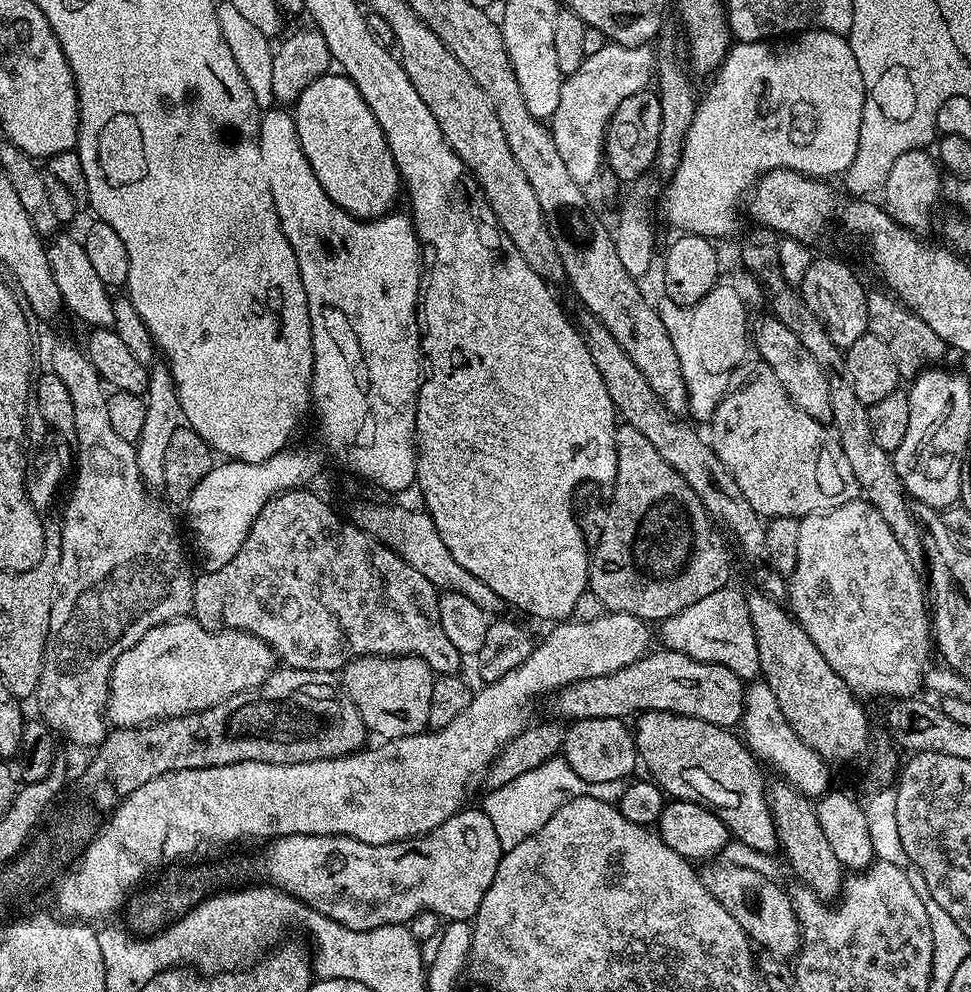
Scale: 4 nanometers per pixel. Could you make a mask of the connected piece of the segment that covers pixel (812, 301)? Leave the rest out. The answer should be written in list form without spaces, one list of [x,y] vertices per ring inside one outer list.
[[[824,256],[821,260],[820,257],[813,259],[798,285],[798,291],[804,297],[806,306],[810,306],[813,314],[824,323],[824,329],[830,334],[834,346],[846,350],[868,331],[868,292],[860,285],[860,280],[852,273],[850,265],[843,264],[832,256]]]

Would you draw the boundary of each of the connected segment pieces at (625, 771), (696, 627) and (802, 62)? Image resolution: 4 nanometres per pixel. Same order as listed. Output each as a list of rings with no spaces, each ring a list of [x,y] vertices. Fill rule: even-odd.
[[[586,718],[575,721],[564,733],[562,759],[587,784],[612,786],[615,785],[615,780],[623,781],[631,777],[631,772],[638,768],[638,757],[633,729],[626,725],[624,720],[618,718]]]
[[[732,587],[714,590],[714,594],[706,594],[706,598],[694,602],[694,606],[686,606],[686,610],[678,610],[678,614],[659,621],[658,640],[664,643],[661,645],[669,652],[686,654],[698,662],[721,664],[748,682],[760,671],[758,646],[754,626],[750,622],[748,597],[743,591],[740,593]]]
[[[814,30],[812,32],[799,33],[798,38],[780,38],[775,42],[757,42],[746,44],[743,42],[733,43],[711,77],[712,85],[705,90],[705,100],[701,99],[696,105],[696,113],[690,122],[689,132],[686,134],[685,146],[682,150],[681,161],[672,177],[666,180],[664,188],[664,220],[673,224],[680,234],[694,236],[728,236],[736,228],[736,211],[740,203],[745,203],[746,197],[751,193],[754,185],[761,175],[769,172],[771,168],[789,168],[795,172],[802,172],[813,178],[839,177],[848,171],[850,162],[854,162],[854,154],[858,150],[860,131],[862,130],[862,118],[864,117],[864,83],[862,82],[862,70],[858,70],[858,61],[854,59],[854,50],[848,45],[847,36],[839,36],[826,30]]]

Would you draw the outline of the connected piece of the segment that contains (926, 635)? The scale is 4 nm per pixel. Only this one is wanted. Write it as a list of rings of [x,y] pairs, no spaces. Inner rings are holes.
[[[857,498],[846,502],[842,506],[827,508],[824,512],[812,512],[800,520],[798,530],[798,566],[794,566],[792,575],[786,584],[786,600],[790,605],[790,611],[796,620],[810,634],[814,646],[822,650],[826,662],[834,666],[834,670],[850,686],[853,692],[861,698],[867,696],[888,696],[887,698],[912,698],[921,691],[924,683],[924,673],[929,667],[928,644],[930,648],[930,612],[926,607],[926,588],[922,583],[921,573],[906,558],[906,550],[898,544],[898,538],[890,532],[890,526],[886,526],[886,518],[878,514],[878,510],[863,498]]]

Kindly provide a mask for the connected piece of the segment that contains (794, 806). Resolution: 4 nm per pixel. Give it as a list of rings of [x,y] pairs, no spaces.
[[[779,782],[779,783],[780,784],[769,783],[767,785],[766,791],[768,794],[768,806],[769,808],[772,809],[772,818],[776,822],[776,835],[778,837],[778,844],[779,844],[779,847],[782,849],[782,852],[784,848],[785,857],[783,856],[783,859],[786,861],[786,864],[787,864],[786,859],[788,859],[788,864],[790,867],[792,867],[793,874],[796,875],[798,879],[800,879],[799,883],[803,885],[803,887],[806,887],[809,890],[811,890],[813,894],[815,894],[816,896],[819,896],[820,899],[825,902],[835,901],[837,897],[839,897],[840,895],[840,889],[843,888],[844,886],[844,882],[846,879],[846,869],[844,865],[838,862],[838,854],[834,854],[834,849],[830,846],[830,842],[826,838],[825,832],[822,831],[822,822],[818,822],[818,814],[816,813],[813,801],[809,799],[809,797],[803,796],[803,794],[801,794],[801,792],[797,788],[793,788],[791,784],[787,782]]]

